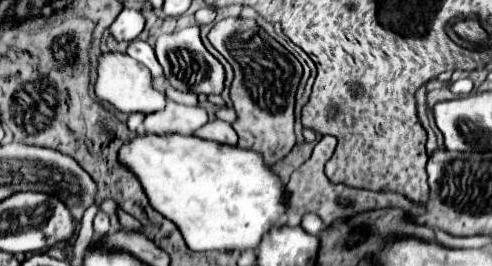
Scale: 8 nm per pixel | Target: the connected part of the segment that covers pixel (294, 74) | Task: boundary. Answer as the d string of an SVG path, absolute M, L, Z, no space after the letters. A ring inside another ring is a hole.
M222 19L210 29L208 39L234 69L230 97L238 115L232 125L238 133L238 147L260 153L266 165L282 161L296 145L294 95L302 77L302 65L290 51L260 29L254 19Z

